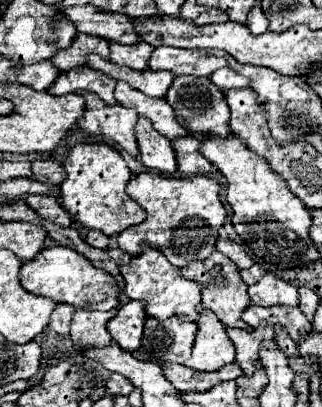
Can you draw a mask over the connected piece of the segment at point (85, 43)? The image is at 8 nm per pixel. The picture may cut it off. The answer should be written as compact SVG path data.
M78 34L76 40L64 48L64 52L58 52L52 62L60 72L68 72L76 66L84 66L88 54L98 54L100 58L108 60L110 58L110 44L104 38L88 36L88 34Z

